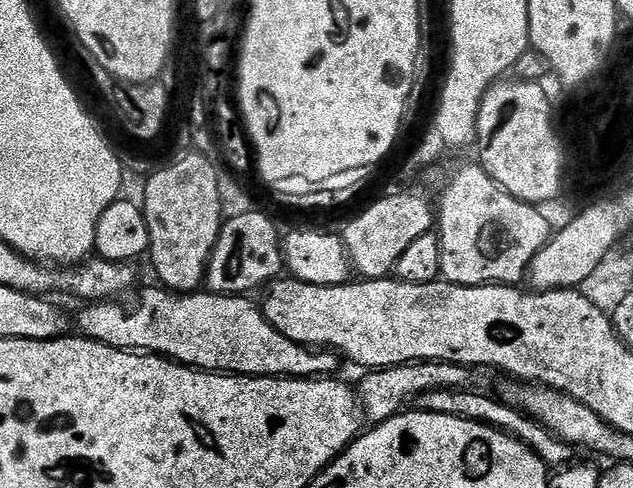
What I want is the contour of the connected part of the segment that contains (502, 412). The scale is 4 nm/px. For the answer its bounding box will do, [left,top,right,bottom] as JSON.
[413,390,573,468]

